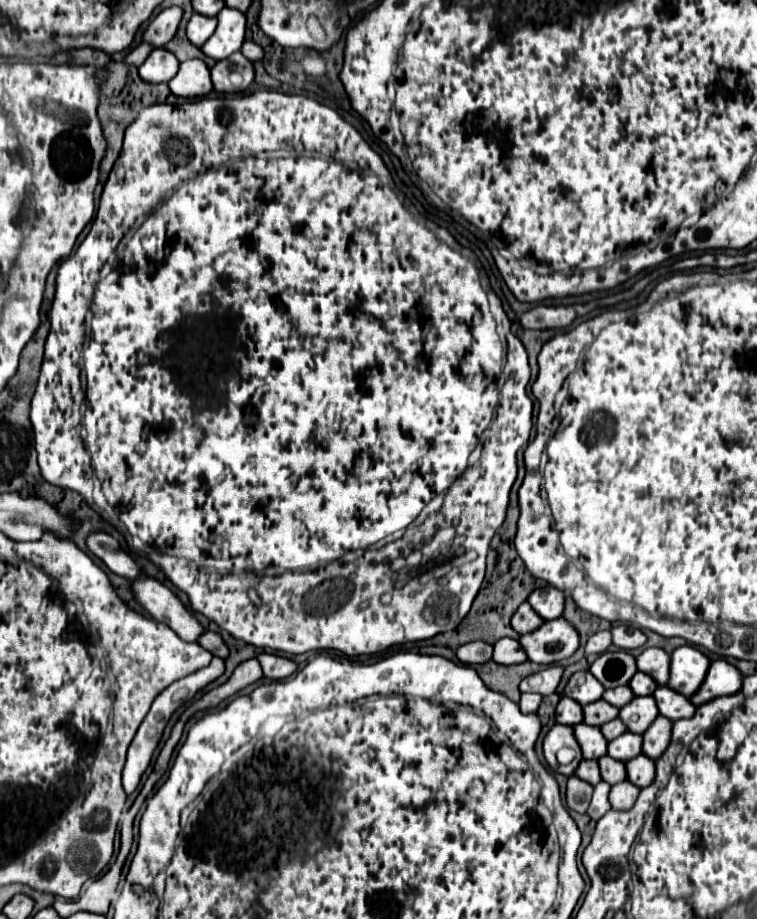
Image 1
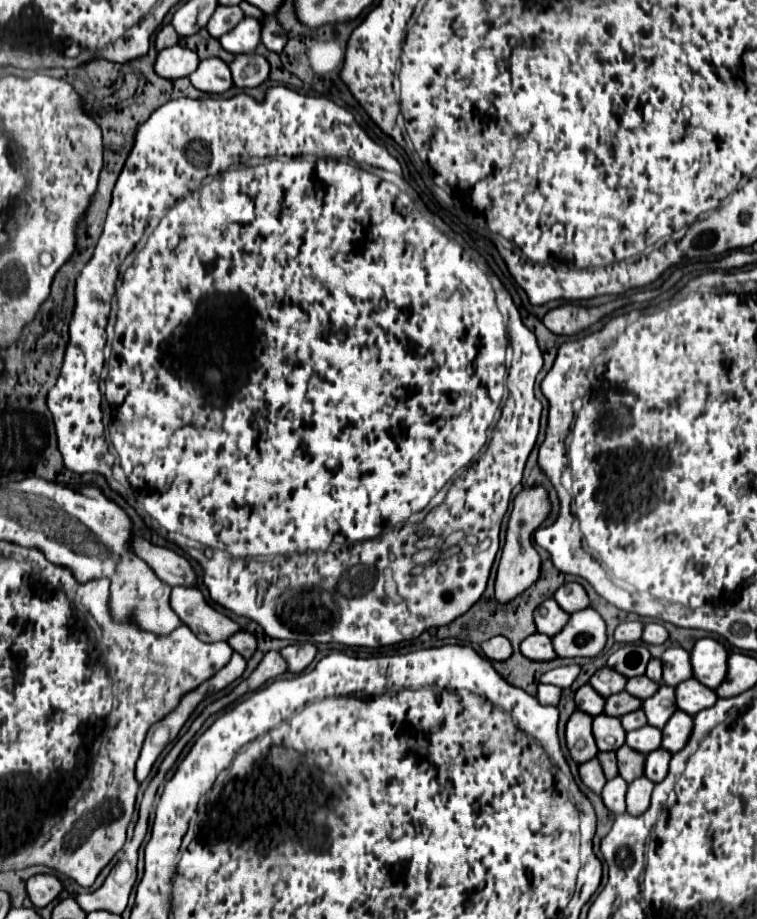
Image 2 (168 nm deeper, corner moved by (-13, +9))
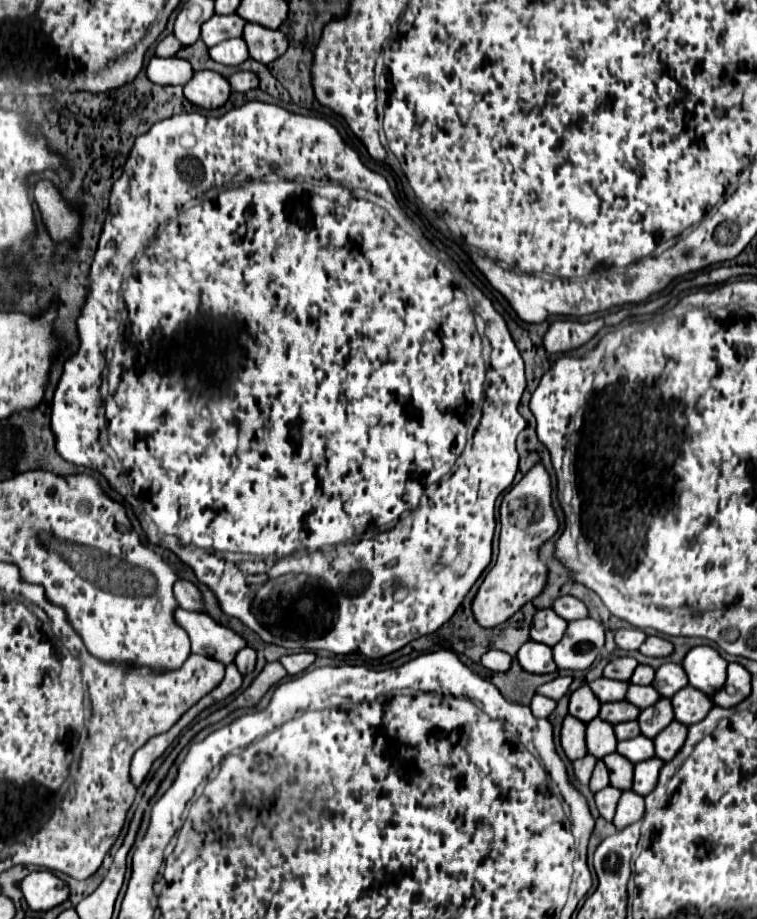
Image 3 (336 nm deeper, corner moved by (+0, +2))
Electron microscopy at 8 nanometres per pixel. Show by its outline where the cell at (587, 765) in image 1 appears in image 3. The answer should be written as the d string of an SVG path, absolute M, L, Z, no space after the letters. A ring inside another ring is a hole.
M599 760L599 762L595 764L593 776L591 776L591 792L595 794L595 792L599 792L599 790L605 788L605 786L609 786L609 770L607 770L605 762Z

